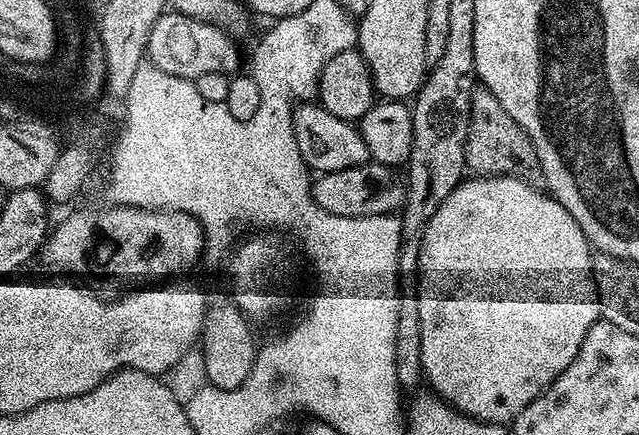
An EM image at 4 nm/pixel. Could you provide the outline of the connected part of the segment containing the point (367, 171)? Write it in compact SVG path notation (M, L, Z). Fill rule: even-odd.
M367 162L348 170L323 172L313 181L314 201L330 216L355 220L357 216L388 216L397 213L406 203L407 181L397 176L388 164Z

